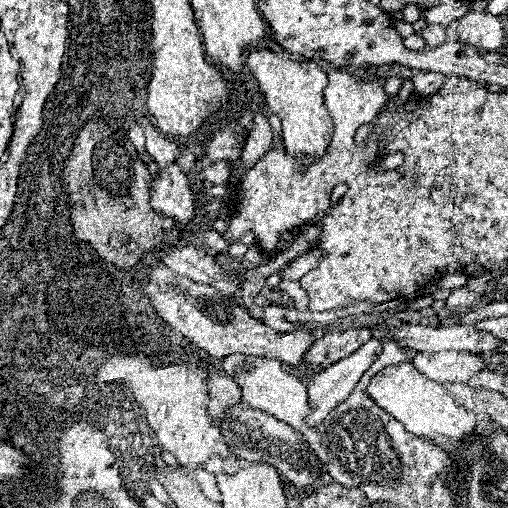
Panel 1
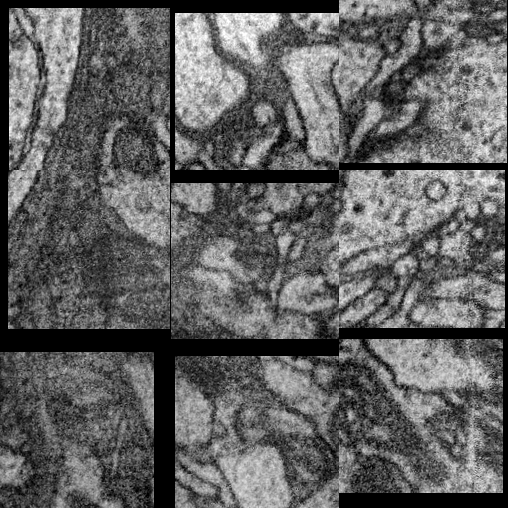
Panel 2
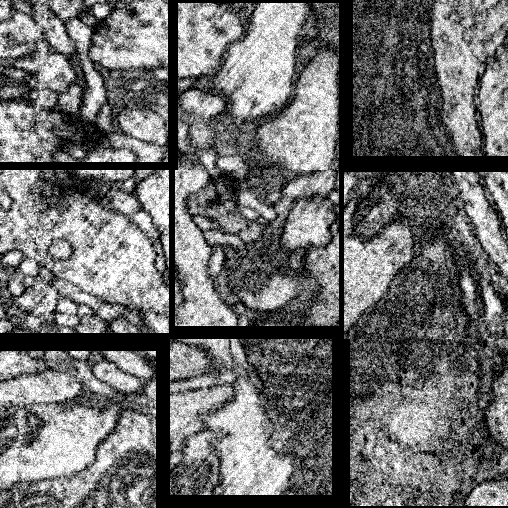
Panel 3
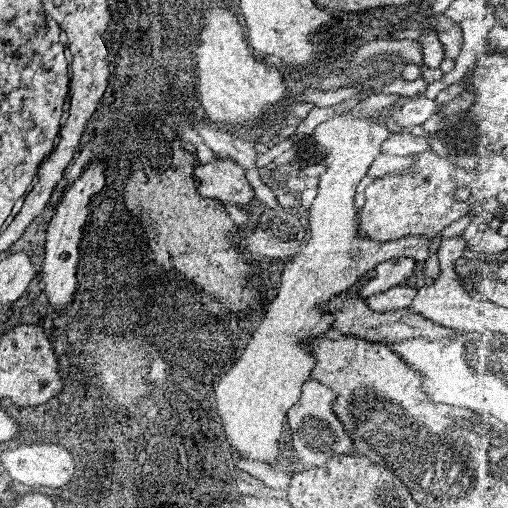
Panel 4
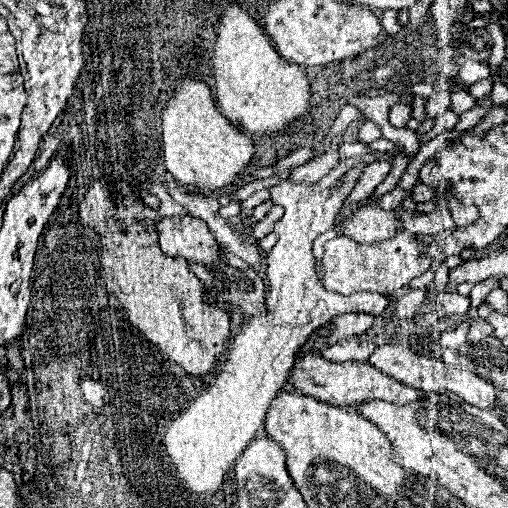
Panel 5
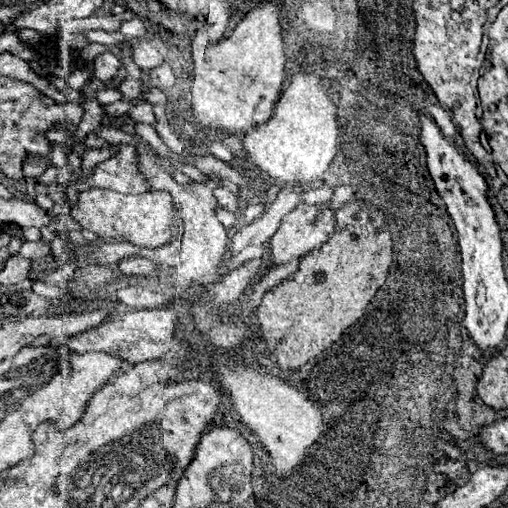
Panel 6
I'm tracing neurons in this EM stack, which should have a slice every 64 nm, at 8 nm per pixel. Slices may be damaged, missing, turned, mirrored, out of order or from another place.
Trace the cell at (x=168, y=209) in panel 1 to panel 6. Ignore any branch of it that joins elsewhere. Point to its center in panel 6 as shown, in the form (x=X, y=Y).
(x=302, y=231)

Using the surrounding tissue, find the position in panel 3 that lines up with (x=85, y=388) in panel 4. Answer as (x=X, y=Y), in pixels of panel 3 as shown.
(x=449, y=430)

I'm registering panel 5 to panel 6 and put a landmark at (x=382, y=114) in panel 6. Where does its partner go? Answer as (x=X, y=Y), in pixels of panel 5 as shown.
(x=120, y=125)

